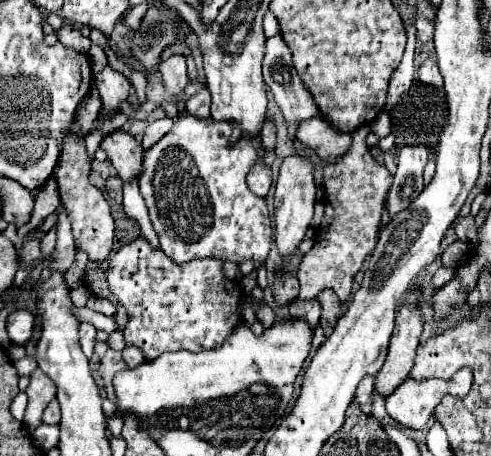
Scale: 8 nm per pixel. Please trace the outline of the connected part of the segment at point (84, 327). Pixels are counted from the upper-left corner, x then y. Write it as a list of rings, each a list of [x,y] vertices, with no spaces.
[[[81,322],[79,325],[79,343],[85,357],[91,359],[93,355],[93,345],[96,343],[96,328],[88,322]]]

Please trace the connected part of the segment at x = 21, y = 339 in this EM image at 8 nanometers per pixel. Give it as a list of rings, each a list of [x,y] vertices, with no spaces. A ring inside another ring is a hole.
[[[17,309],[7,317],[7,333],[15,345],[27,345],[27,341],[33,337],[33,327],[35,317],[27,309]]]

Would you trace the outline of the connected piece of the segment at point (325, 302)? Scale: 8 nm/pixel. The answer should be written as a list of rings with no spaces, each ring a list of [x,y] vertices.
[[[321,291],[319,295],[319,303],[321,303],[321,327],[325,331],[325,337],[329,337],[329,333],[335,329],[343,309],[341,309],[341,301],[337,299],[337,295],[333,291]]]

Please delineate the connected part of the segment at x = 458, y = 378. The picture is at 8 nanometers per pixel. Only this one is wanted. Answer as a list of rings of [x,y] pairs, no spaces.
[[[464,367],[459,370],[450,381],[441,381],[441,379],[407,379],[403,381],[395,393],[389,395],[387,399],[387,413],[401,423],[403,427],[411,427],[411,429],[423,429],[427,425],[427,421],[435,415],[435,407],[439,405],[439,401],[443,399],[443,395],[451,394],[458,397],[464,397],[471,389],[473,382],[473,374],[470,368]]]

